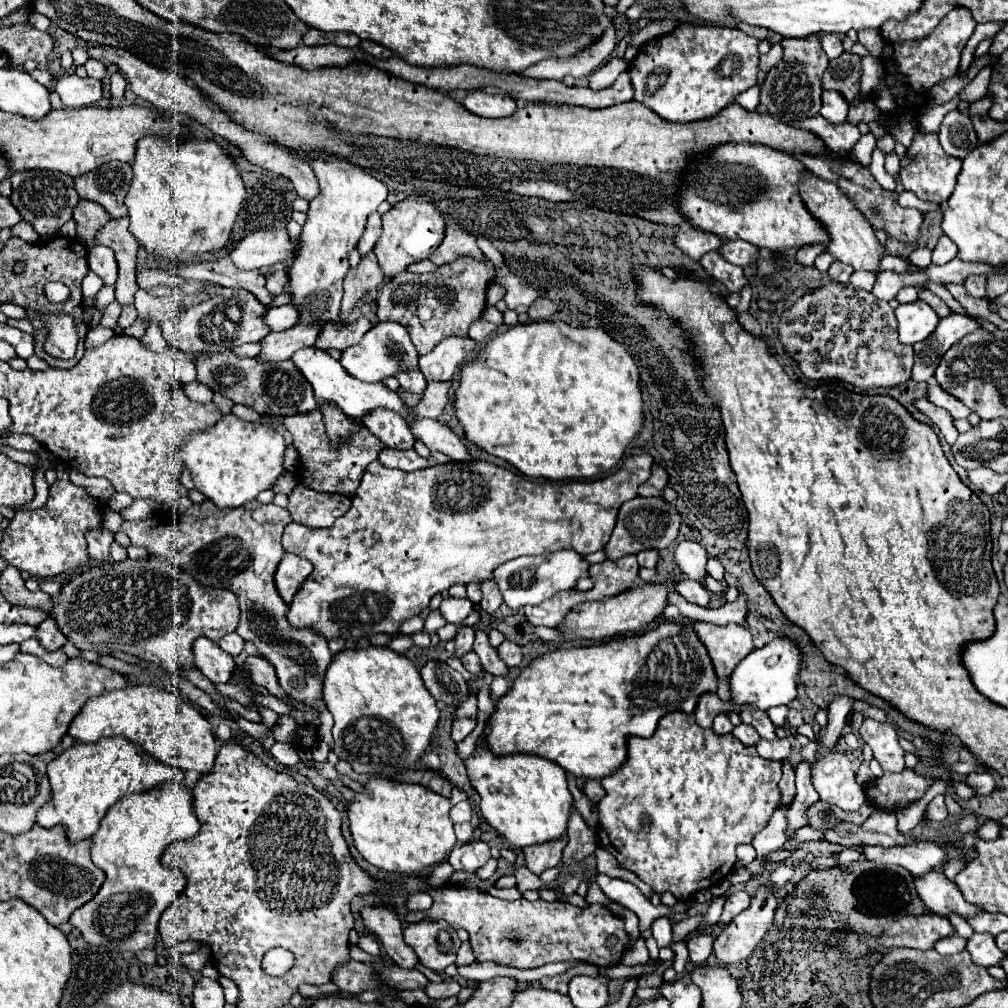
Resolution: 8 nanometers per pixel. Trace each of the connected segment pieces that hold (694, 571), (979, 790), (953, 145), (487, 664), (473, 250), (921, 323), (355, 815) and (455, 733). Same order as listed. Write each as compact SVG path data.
M681 541L675 549L675 561L689 579L699 583L705 581L707 553L697 541Z
M969 773L965 777L965 783L975 789L975 795L989 795L995 789L995 781L991 773Z
M957 109L949 111L939 129L939 143L947 155L965 159L979 143L969 115Z
M477 631L477 639L475 639L475 645L473 645L473 651L479 655L481 665L483 665L483 669L485 669L487 673L491 673L493 677L497 677L497 675L507 675L509 669L507 669L505 663L499 659L497 649L493 649L493 647L489 645L489 639L487 639L487 635L485 635L483 631Z
M447 227L443 243L435 249L435 253L429 259L435 265L443 265L443 263L449 263L455 257L463 257L463 255L469 255L469 257L475 257L475 259L483 259L483 253L479 251L479 247L475 243L475 237L471 233L467 233L463 229Z
M921 299L909 305L899 305L895 309L895 317L897 317L899 341L909 343L909 345L915 345L927 339L939 323L937 313Z
M371 777L367 785L363 785L363 793L355 793L347 809L347 817L351 821L355 847L365 861L393 873L419 873L427 867L441 863L455 845L455 833L453 833L453 823L449 819L449 809L451 809L451 803L447 797L433 793L431 789L423 785L397 783L383 777Z
M461 717L461 719L455 719L453 721L453 727L451 727L451 739L455 743L463 741L477 725L477 719L475 717Z

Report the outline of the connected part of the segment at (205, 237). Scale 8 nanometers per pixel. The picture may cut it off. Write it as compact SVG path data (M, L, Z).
M143 137L137 143L137 155L133 161L133 183L125 197L125 205L129 211L129 231L149 255L173 263L191 263L201 253L223 249L229 241L243 199L245 185L241 181L241 175L233 159L215 141L189 137L177 149L169 149L169 145L159 137Z

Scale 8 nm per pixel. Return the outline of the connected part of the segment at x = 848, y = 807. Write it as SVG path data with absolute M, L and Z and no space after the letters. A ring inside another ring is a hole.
M825 753L813 767L813 787L819 793L821 801L829 803L829 805L837 805L843 811L857 811L863 803L865 803L865 793L863 789L855 783L855 773L851 767L851 761L845 753Z

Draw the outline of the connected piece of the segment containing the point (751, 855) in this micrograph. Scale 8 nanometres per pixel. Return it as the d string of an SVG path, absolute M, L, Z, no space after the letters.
M739 845L737 847L737 859L741 865L749 865L755 857L757 857L757 853L755 853L753 845Z

